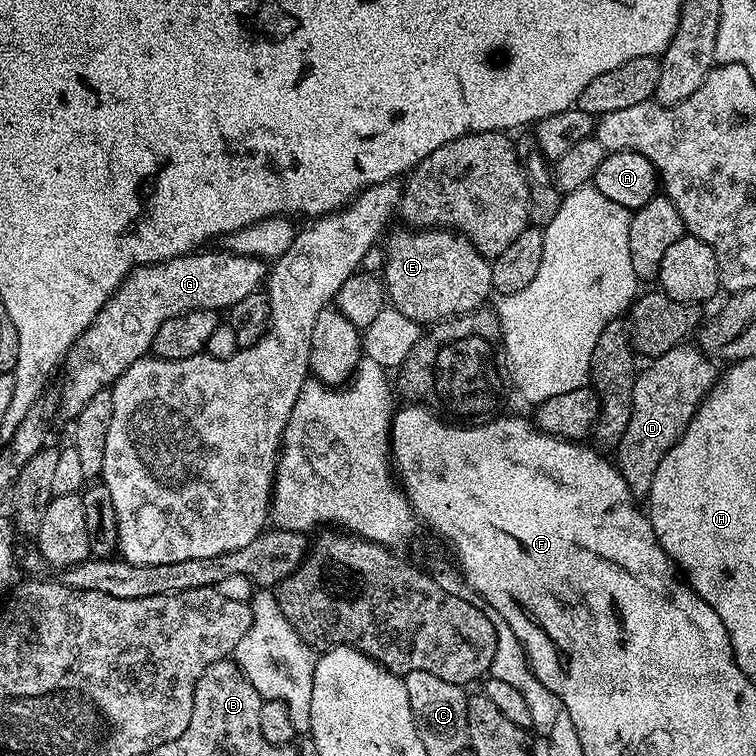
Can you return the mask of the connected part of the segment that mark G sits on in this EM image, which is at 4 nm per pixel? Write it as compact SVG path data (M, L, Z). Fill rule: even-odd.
M208 250L164 260L161 264L142 264L133 268L120 283L92 325L79 336L67 354L68 393L60 408L68 418L75 418L98 390L115 384L135 360L151 353L154 334L158 334L162 322L183 312L210 310L219 313L230 309L265 283L265 261L227 250L204 251Z

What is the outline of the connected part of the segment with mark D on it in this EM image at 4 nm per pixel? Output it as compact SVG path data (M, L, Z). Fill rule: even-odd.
M691 343L675 344L666 354L655 357L649 368L639 369L636 381L634 382L634 398L630 410L630 422L626 422L626 430L620 439L620 445L614 449L614 463L620 471L622 478L633 497L647 497L650 486L654 482L654 474L658 474L658 462L666 458L666 454L682 438L686 426L694 418L694 414L700 409L708 391L716 385L718 379L718 368L709 357L700 351L699 347Z

